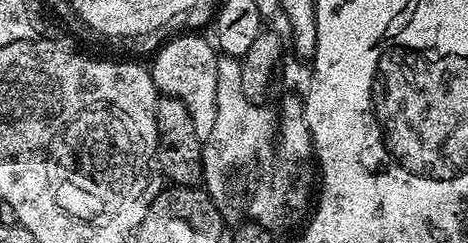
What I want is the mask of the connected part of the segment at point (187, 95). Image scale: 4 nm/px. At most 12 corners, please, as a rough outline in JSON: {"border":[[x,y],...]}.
{"border":[[197,35],[156,50],[158,94],[181,102],[204,143],[215,127],[218,50]]}

